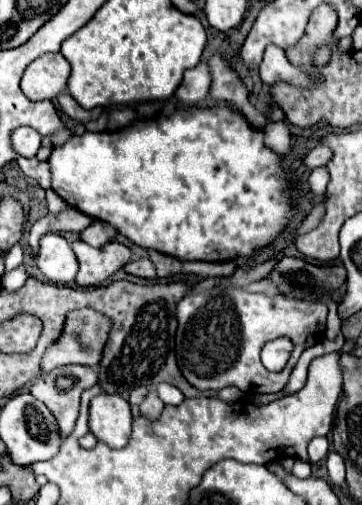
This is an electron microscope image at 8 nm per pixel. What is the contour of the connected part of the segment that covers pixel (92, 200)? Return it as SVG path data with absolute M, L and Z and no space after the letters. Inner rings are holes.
M218 106L218 108L186 108L186 110L176 110L172 116L159 115L160 118L153 120L138 120L134 126L116 130L116 132L86 132L82 136L72 136L64 146L56 146L48 158L50 170L52 170L52 190L66 200L72 208L78 208L90 218L104 220L120 234L124 234L130 242L142 246L142 248L154 248L158 252L176 256L180 260L210 260L210 262L224 262L232 260L236 256L250 256L254 248L270 244L288 224L292 206L290 206L290 196L286 192L288 182L284 168L280 164L280 156L274 154L270 148L264 146L262 142L262 130L252 128L242 114L234 114L228 106Z

